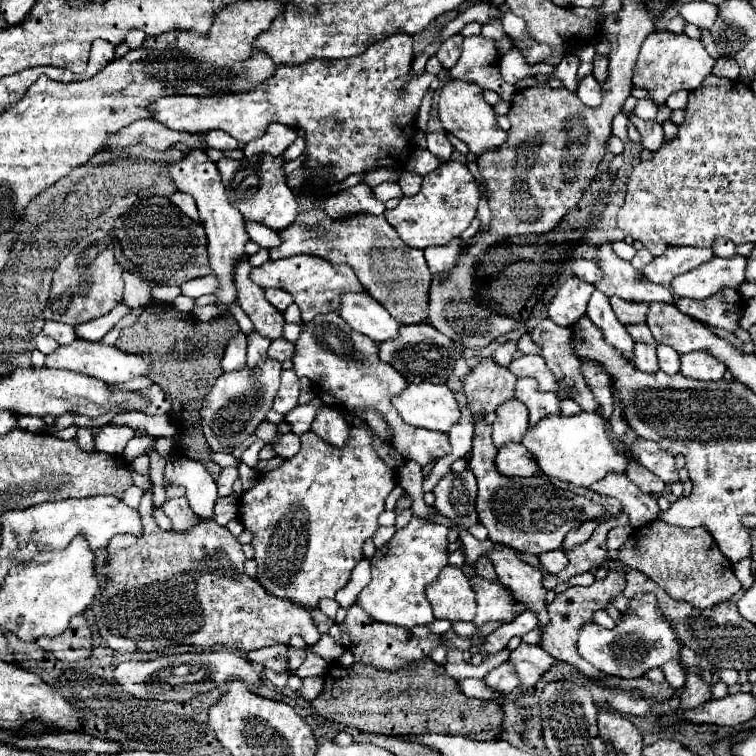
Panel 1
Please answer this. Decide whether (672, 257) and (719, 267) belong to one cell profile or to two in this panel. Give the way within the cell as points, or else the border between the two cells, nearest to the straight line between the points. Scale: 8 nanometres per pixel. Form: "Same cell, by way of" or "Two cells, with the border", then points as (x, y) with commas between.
Two cells, with the border (672, 291), (672, 281), (677, 276), (686, 274), (698, 268), (701, 264), (711, 262), (716, 257)

